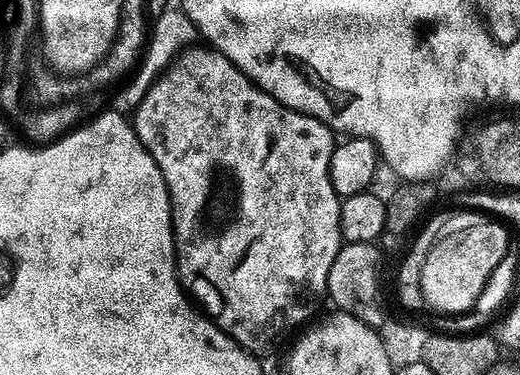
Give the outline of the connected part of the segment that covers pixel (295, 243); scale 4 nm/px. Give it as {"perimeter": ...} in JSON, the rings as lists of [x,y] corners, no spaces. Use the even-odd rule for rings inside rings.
{"perimeter":[[[190,48],[181,53],[154,81],[138,106],[133,108],[134,131],[140,144],[148,148],[152,160],[156,160],[160,176],[164,176],[164,184],[168,184],[174,213],[174,236],[178,244],[178,279],[182,281],[183,290],[233,342],[238,342],[245,350],[261,354],[260,352],[288,330],[309,323],[309,318],[317,312],[322,298],[324,302],[327,297],[328,272],[332,268],[332,260],[336,260],[344,244],[340,232],[340,199],[330,179],[330,161],[336,145],[336,134],[320,120],[288,108],[283,102],[260,89],[247,74],[236,68],[236,64],[232,64],[232,60],[228,60],[217,50],[196,49]]]}

